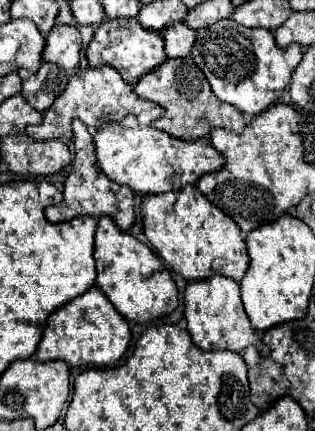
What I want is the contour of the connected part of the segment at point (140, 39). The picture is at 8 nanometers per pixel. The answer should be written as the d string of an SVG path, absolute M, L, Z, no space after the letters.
M136 18L108 20L108 22L102 22L100 28L96 30L96 34L86 50L86 58L92 68L98 68L98 66L116 68L122 74L122 78L126 80L126 84L132 86L140 80L140 76L156 70L166 60L164 38L162 38L162 34L158 34L154 30L144 30Z

